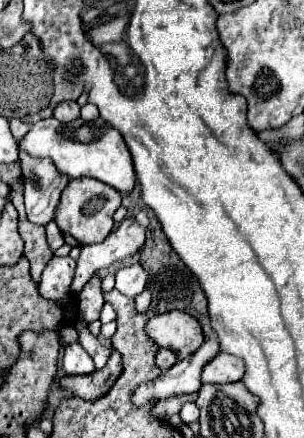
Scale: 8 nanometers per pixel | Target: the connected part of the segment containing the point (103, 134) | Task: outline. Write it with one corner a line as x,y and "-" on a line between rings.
53,117
43,119
41,123
31,125
31,131
27,133
25,141
19,143
19,149
29,155
51,157
53,163
57,165
57,169
63,175
69,175
71,179
93,177
93,179
99,179
99,181
115,187
121,193
123,191
131,193
137,183
133,159
131,159
131,153
129,153
129,147
125,143
123,135
103,119
91,121
91,123
77,119
67,125
63,125

